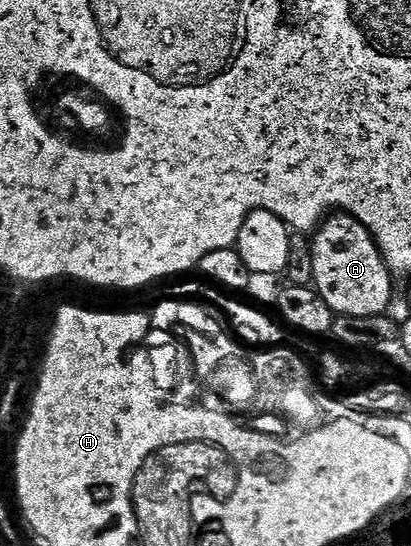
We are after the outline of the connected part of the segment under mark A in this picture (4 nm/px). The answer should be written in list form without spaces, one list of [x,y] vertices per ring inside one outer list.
[[[333,213],[317,228],[311,239],[313,248],[313,287],[321,295],[323,301],[332,309],[334,316],[349,316],[351,318],[367,318],[384,315],[390,309],[389,302],[393,299],[393,279],[391,268],[384,255],[373,240],[373,234],[354,215],[348,213]]]

